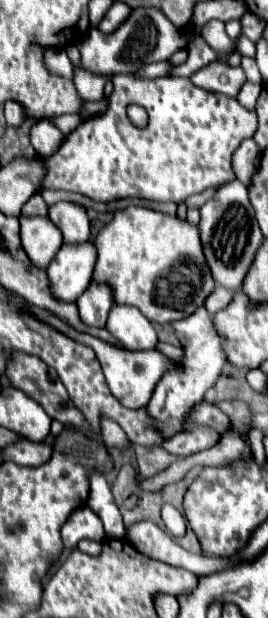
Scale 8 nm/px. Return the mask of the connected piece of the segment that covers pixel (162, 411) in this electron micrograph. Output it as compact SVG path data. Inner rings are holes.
M198 307L190 317L172 323L172 327L176 329L176 335L186 351L186 357L182 359L182 369L170 371L160 379L148 403L148 413L152 415L152 419L156 421L156 427L164 433L164 437L172 437L182 431L186 413L192 409L192 403L202 401L204 393L218 381L222 373L220 369L226 363L226 355L222 347L224 339L216 331L214 319L206 307Z

